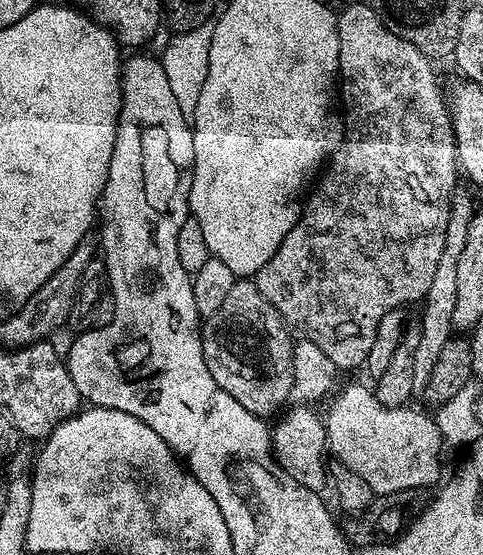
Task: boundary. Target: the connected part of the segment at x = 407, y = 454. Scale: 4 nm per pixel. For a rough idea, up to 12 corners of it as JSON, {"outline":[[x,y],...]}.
{"outline":[[350,384],[329,451],[378,496],[439,483],[433,415]]}

